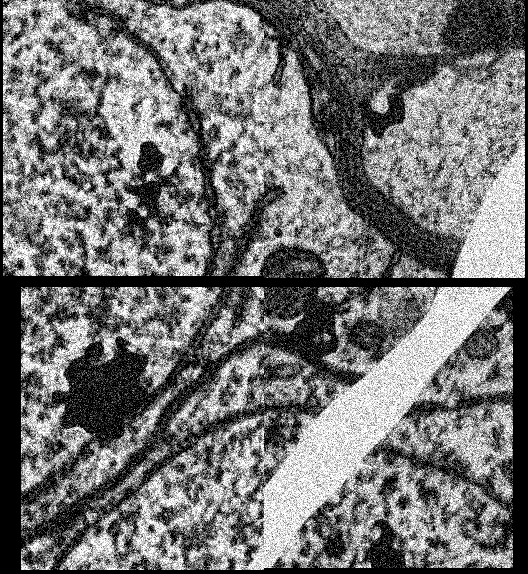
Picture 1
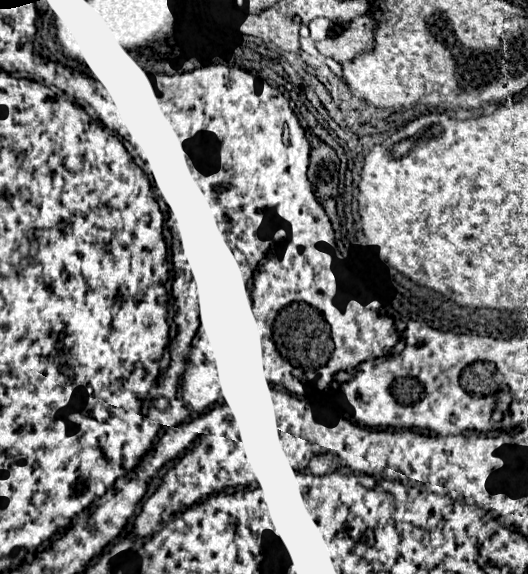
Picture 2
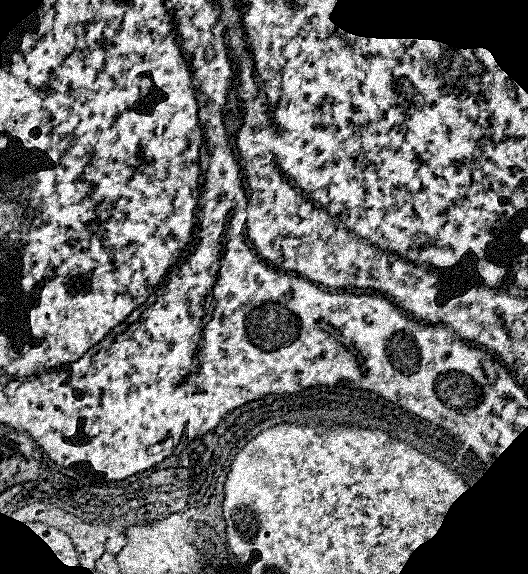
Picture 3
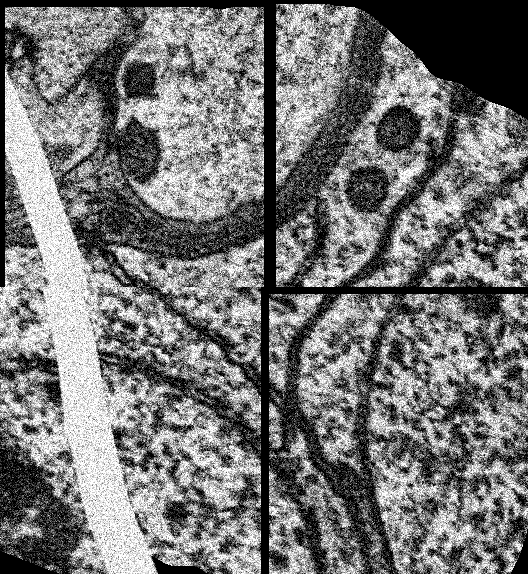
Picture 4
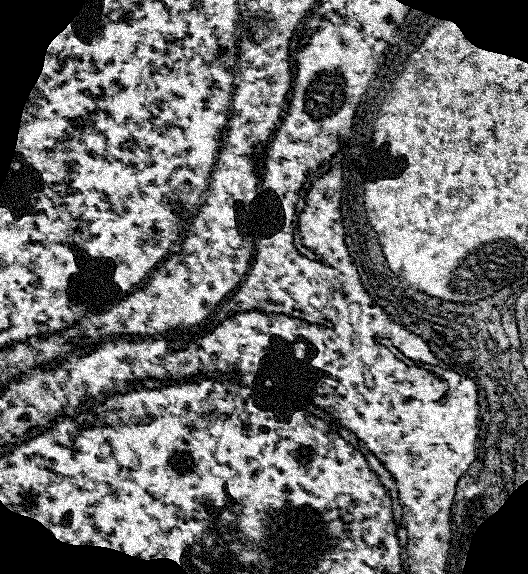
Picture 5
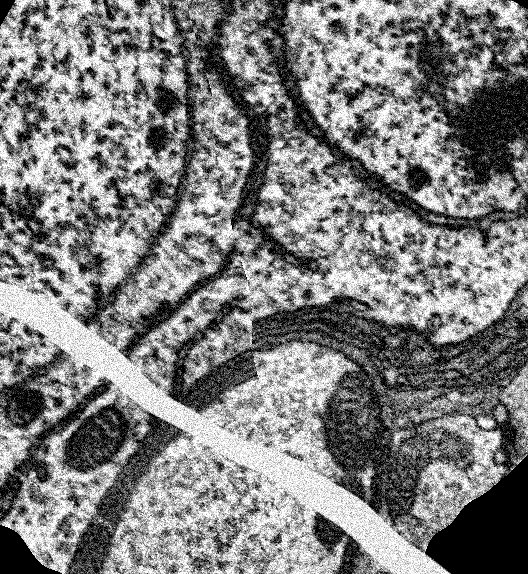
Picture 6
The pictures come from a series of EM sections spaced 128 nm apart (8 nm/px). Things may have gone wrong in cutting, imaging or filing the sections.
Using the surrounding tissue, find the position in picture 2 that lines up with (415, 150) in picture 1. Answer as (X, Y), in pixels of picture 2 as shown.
(434, 208)

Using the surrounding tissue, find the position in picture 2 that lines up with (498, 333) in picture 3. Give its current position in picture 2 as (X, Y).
(484, 457)

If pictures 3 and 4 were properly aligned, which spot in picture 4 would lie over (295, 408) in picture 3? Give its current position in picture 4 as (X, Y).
(234, 211)

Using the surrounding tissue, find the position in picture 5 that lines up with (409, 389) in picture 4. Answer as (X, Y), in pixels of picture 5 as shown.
(143, 207)

